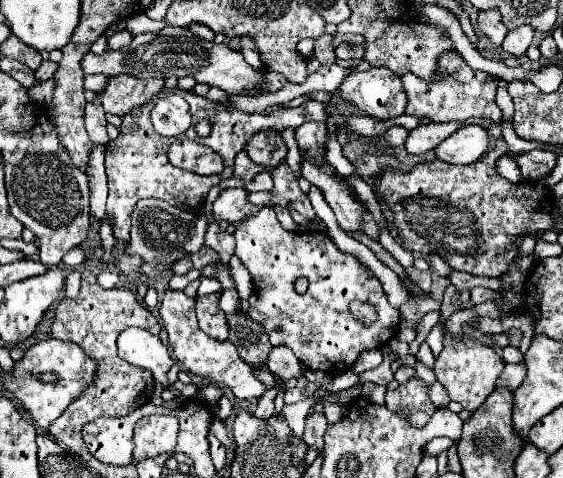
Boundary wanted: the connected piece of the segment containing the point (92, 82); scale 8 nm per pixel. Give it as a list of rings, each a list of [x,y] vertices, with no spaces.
[[[86,75],[86,79],[84,79],[84,89],[90,89],[98,95],[104,91],[106,85],[108,85],[108,79],[104,75]]]

